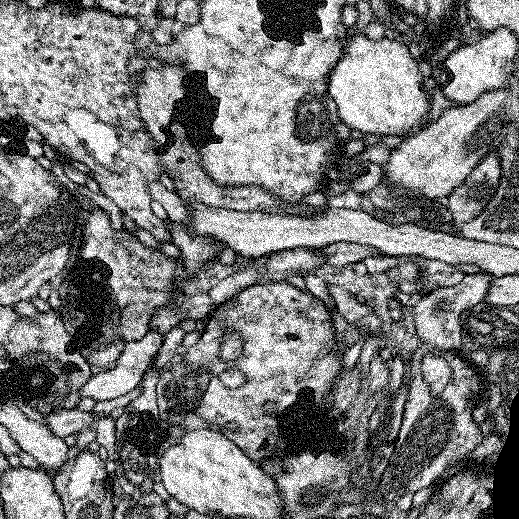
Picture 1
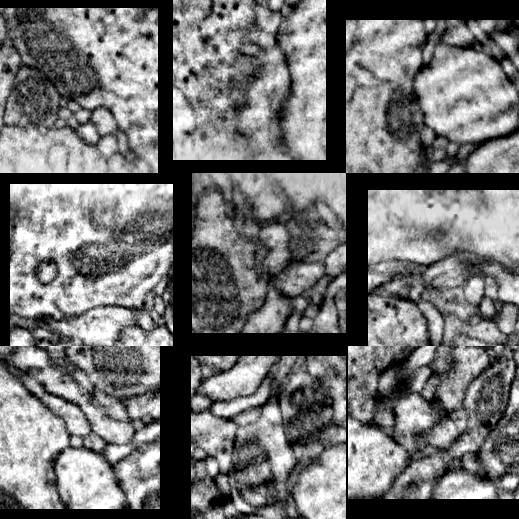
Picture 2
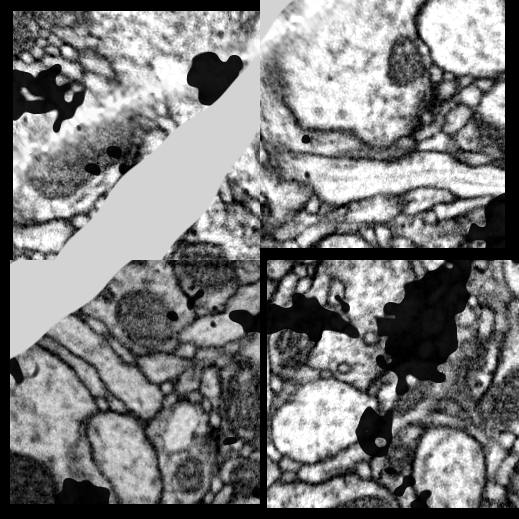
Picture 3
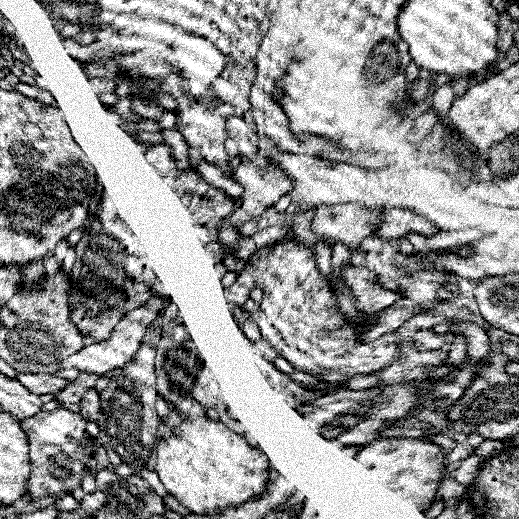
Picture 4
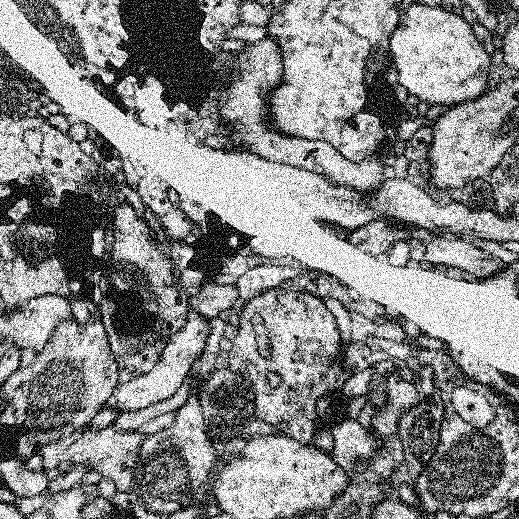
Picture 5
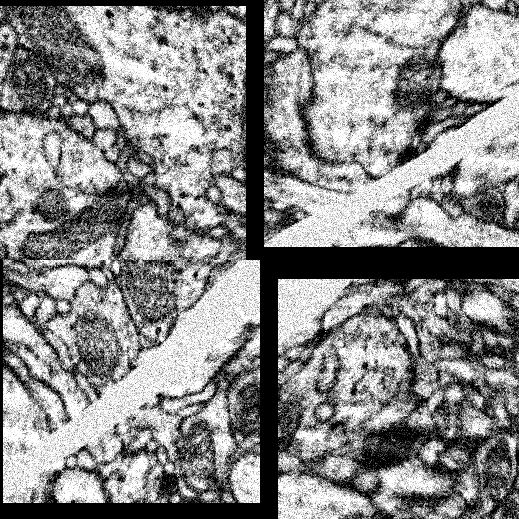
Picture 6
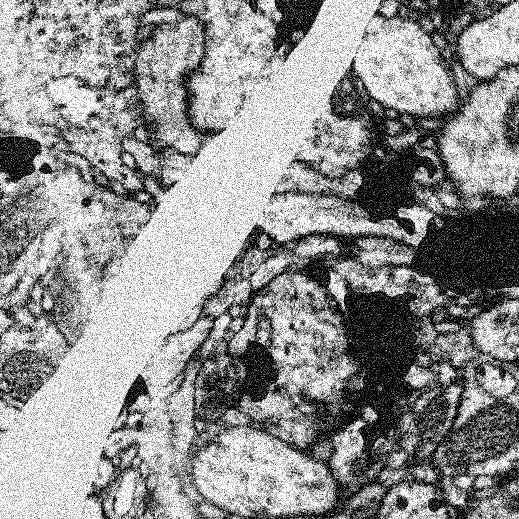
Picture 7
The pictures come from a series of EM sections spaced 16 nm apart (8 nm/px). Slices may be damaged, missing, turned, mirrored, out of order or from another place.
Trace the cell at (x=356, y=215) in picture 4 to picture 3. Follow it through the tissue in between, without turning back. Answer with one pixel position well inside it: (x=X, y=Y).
(x=383, y=209)

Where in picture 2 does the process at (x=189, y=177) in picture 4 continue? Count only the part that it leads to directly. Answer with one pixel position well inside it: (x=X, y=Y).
(x=217, y=286)

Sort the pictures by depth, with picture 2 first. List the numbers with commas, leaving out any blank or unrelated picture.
2, 5, 6, 7, 1, 3, 4

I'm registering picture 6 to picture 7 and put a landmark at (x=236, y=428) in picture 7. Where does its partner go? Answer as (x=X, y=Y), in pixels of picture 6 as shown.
(x=286, y=473)

